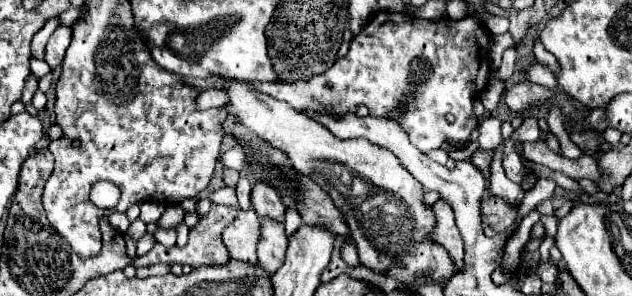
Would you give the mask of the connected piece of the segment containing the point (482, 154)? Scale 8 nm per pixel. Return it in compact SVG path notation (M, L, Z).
M475 151L471 155L471 161L479 167L479 171L483 171L483 175L487 175L487 187L489 187L489 165L493 161L493 151Z

